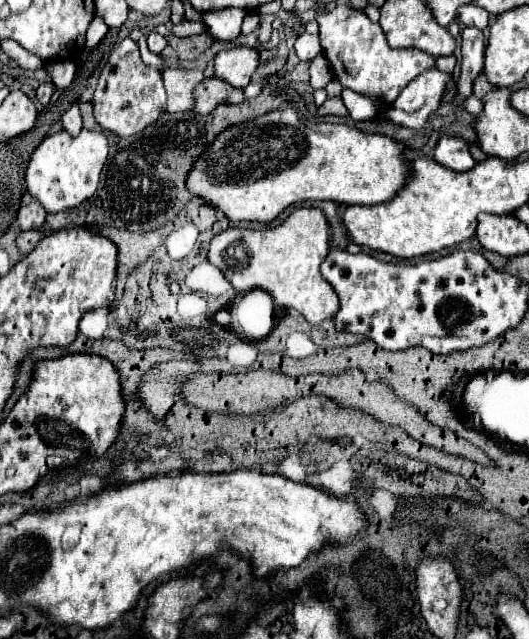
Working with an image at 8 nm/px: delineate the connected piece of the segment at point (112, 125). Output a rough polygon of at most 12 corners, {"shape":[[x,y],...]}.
{"shape":[[126,37],[100,73],[102,129],[140,133],[164,111],[162,73]]}

